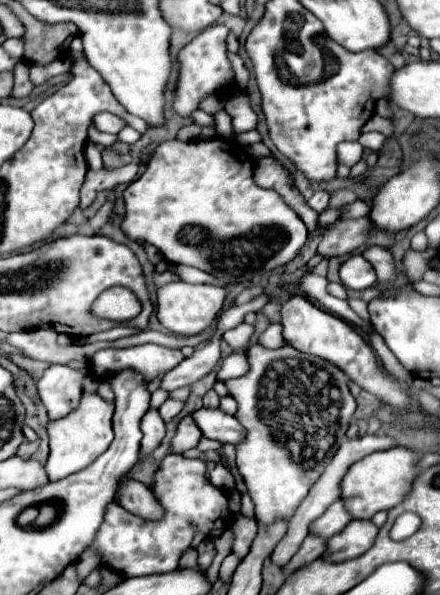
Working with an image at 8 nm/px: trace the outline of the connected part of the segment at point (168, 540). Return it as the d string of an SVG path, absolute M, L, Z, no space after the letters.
M181 454L165 456L163 464L153 476L151 490L155 500L163 504L163 520L143 520L141 516L135 516L117 506L117 502L111 502L107 506L103 524L93 544L89 546L89 550L99 552L103 564L109 564L109 568L123 572L125 576L171 572L179 566L179 556L183 556L183 552L191 548L197 532L209 536L211 530L233 524L233 512L229 512L227 506L227 494L221 488L213 486L207 478L205 460L185 458Z

